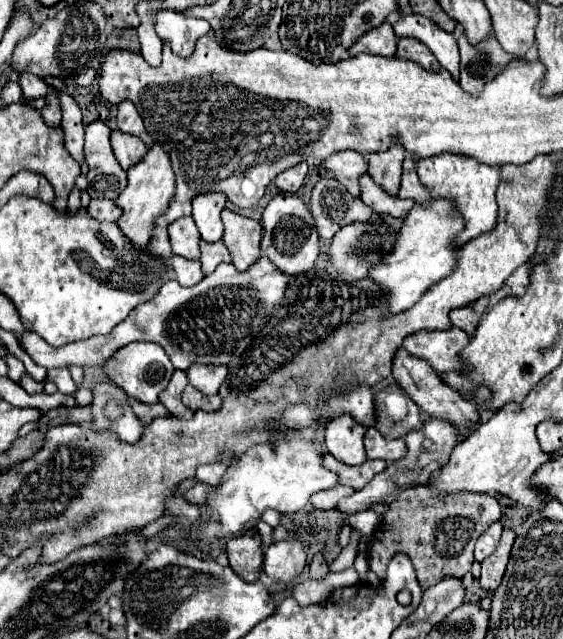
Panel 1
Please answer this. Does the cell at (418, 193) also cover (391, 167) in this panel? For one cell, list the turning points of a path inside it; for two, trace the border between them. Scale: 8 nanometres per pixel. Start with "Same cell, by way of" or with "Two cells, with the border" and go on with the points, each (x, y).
Two cells, with the border (398, 196), (400, 184), (402, 181), (402, 164), (403, 161), (409, 155)

